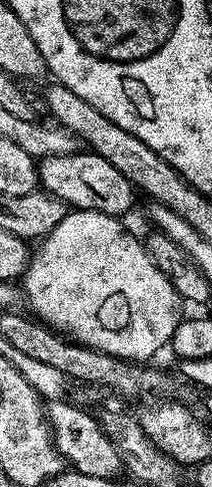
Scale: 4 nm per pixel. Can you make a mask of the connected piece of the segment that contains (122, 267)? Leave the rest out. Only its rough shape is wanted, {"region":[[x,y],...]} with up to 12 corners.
{"region":[[73,210],[32,251],[50,330],[145,364],[183,300],[120,217]]}

